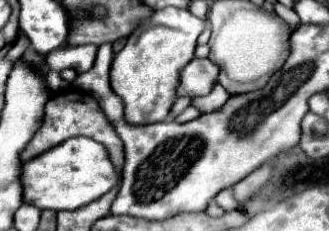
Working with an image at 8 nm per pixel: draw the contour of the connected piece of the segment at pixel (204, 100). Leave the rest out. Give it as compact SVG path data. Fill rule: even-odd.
M217 83L209 95L193 99L193 101L191 101L191 105L195 105L201 113L207 113L207 111L215 111L215 109L219 109L219 107L225 103L225 97L227 97L225 89Z

